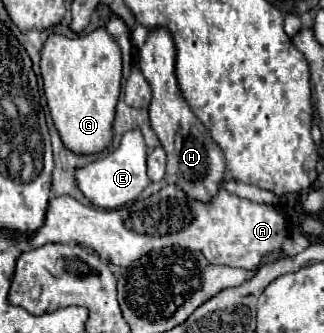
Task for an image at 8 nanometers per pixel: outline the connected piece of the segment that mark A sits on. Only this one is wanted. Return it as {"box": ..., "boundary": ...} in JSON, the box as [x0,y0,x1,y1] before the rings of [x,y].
{"box":[26,184,290,270],"boundary":[[[166,184],[146,200],[136,200],[120,210],[84,206],[72,196],[50,198],[44,226],[36,232],[36,238],[30,238],[26,244],[38,248],[52,242],[76,242],[92,248],[102,260],[108,260],[114,266],[130,266],[152,250],[178,246],[182,250],[202,252],[210,264],[258,270],[264,264],[264,256],[282,250],[288,232],[290,228],[284,210],[270,204],[238,198],[224,188],[220,188],[210,202],[200,202],[188,198],[176,184]]]}

